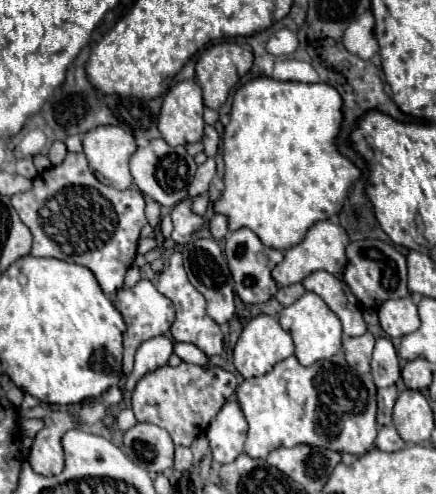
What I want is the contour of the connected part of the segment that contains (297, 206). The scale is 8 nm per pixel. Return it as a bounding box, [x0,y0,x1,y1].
[212,77,360,251]

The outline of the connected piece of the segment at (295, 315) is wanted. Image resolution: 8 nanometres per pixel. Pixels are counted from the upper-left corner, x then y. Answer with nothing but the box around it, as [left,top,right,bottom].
[278,291,342,365]

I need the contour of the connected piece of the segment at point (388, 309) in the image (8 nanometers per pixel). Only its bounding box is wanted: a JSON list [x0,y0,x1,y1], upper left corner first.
[378,297,420,339]

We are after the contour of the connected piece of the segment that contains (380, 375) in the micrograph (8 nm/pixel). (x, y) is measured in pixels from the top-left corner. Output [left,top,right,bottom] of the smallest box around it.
[372,337,400,387]

